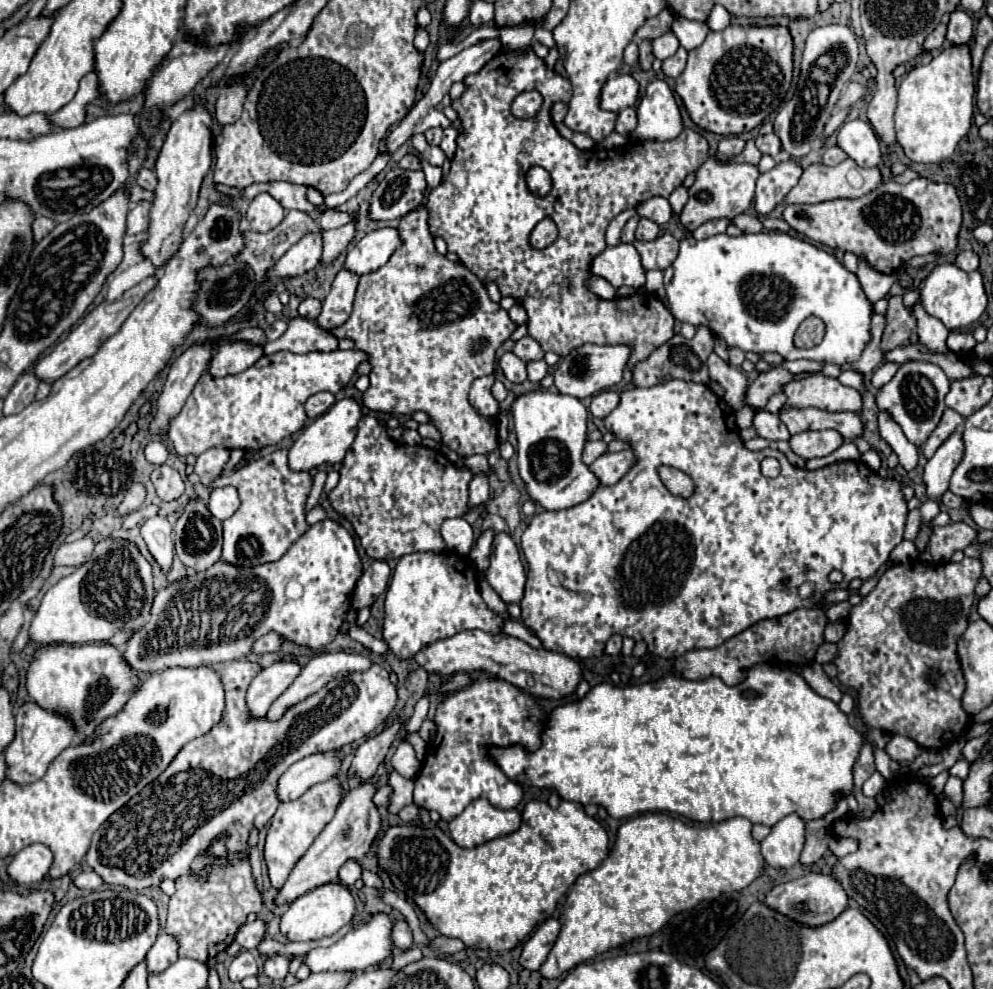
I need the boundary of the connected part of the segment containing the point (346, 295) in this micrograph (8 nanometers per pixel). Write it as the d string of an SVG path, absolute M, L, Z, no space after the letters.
M342 267L340 273L336 275L334 283L332 283L332 291L328 293L324 305L322 305L322 313L318 315L316 323L324 329L330 327L338 327L342 325L350 311L352 311L352 301L356 295L356 287L358 287L358 275L352 273L350 269Z

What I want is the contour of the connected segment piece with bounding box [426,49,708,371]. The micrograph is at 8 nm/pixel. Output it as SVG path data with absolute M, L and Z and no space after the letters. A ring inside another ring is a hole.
M528 49L526 53L506 53L506 51L500 51L490 63L486 63L486 67L482 67L482 71L478 71L478 75L468 75L468 77L464 79L464 83L466 83L466 93L464 93L458 101L452 101L452 107L458 111L458 115L460 115L460 119L462 119L462 127L464 127L466 133L464 133L464 135L458 135L458 149L456 149L456 155L454 155L454 159L452 159L452 163L450 163L450 171L448 171L448 175L444 177L444 181L442 181L436 189L430 191L428 203L426 203L426 205L430 207L430 231L432 231L432 235L434 235L434 237L440 235L440 237L448 243L448 251L450 251L450 253L456 253L458 259L460 259L460 263L462 263L466 269L470 269L484 285L488 285L490 281L494 281L494 283L500 287L502 297L514 297L516 303L520 303L520 305L526 309L526 313L528 313L528 323L526 323L526 325L528 325L528 335L530 335L532 339L536 339L544 351L554 351L554 353L558 353L560 357L566 357L572 349L578 349L578 347L582 347L582 345L586 345L586 343L596 343L596 345L628 345L628 347L630 347L630 359L628 359L626 369L632 371L634 365L638 365L640 361L646 361L646 359L650 357L652 351L656 351L658 347L662 347L664 343L668 343L668 341L674 337L674 331L672 331L672 327L674 327L674 317L670 315L670 311L666 309L666 305L664 305L656 295L650 295L650 293L634 293L634 295L630 295L630 297L618 297L618 299L612 299L612 301L600 299L596 293L592 293L592 291L588 289L588 279L592 277L592 261L606 249L606 227L608 227L608 223L610 223L620 211L638 207L642 201L646 201L646 199L650 199L650 197L662 195L662 197L668 199L670 193L672 193L678 185L682 185L684 177L686 177L690 171L696 171L696 169L706 161L706 157L708 157L708 143L706 143L706 139L704 139L700 133L692 131L692 129L684 129L684 131L682 131L676 139L672 139L672 141L626 143L626 145L616 147L616 149L598 149L598 147L594 147L594 149L588 149L586 153L580 151L580 149L576 149L568 139L564 139L564 137L556 131L556 127L554 127L554 123L552 123L552 119L550 119L550 107L552 107L552 103L556 103L556 101L564 101L564 103L566 103L566 101L570 99L570 95L572 95L572 85L570 85L568 79L564 79L564 77L556 75L554 71L546 69L544 61L538 59L538 57L532 53L532 49ZM524 91L538 91L538 93L542 95L542 99L544 99L540 111L536 113L536 117L518 119L518 117L514 117L512 111L510 111L512 101L514 101L520 93L524 93ZM536 165L538 165L538 167L544 167L544 169L550 173L550 179L552 179L552 189L550 189L550 193L548 193L546 197L534 195L534 193L528 189L528 185L526 185L526 173L528 173L530 167L536 167ZM546 217L550 217L550 219L556 223L556 227L558 227L558 239L556 239L552 245L548 245L546 249L534 249L534 247L530 245L530 235L532 235L534 227L538 225L538 221L542 221L542 219L546 219Z

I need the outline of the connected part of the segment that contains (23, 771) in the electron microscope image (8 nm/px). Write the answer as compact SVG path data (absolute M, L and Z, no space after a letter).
M24 703L16 711L16 737L6 747L6 779L16 785L30 785L46 775L48 765L72 743L76 741L76 731L70 727L70 721L66 721L60 715L50 715L48 711L42 711L36 703Z

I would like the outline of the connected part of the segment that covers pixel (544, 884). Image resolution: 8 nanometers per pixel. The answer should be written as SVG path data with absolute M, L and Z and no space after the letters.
M530 801L526 807L524 807L524 813L522 813L522 825L518 831L506 835L506 837L500 837L500 839L494 839L494 841L488 841L484 845L478 845L474 849L464 849L464 847L458 847L442 829L438 827L432 827L432 829L424 829L424 827L416 827L416 825L408 825L408 827L392 827L386 831L386 835L378 841L378 861L380 865L390 873L390 879L392 883L396 885L396 889L404 891L408 897L414 899L414 903L426 913L428 921L432 923L434 929L438 929L442 935L446 937L456 937L460 941L464 941L466 947L470 949L492 949L492 951L510 951L510 949L516 949L524 937L542 921L550 919L550 915L554 913L558 901L562 895L566 895L566 891L576 883L576 879L584 873L590 873L594 871L606 857L610 855L610 843L608 843L608 833L606 829L592 817L588 817L584 813L584 807L580 803L574 803L574 801L560 801L560 805L556 809L552 809L548 803L544 801Z

